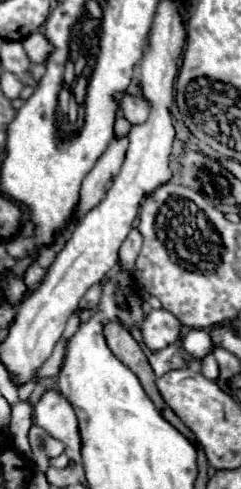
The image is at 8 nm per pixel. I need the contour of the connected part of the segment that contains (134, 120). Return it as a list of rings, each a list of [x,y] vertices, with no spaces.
[[[128,91],[124,93],[116,93],[116,103],[118,109],[122,111],[122,115],[132,123],[132,125],[140,125],[148,119],[148,101],[144,97],[132,95]]]

